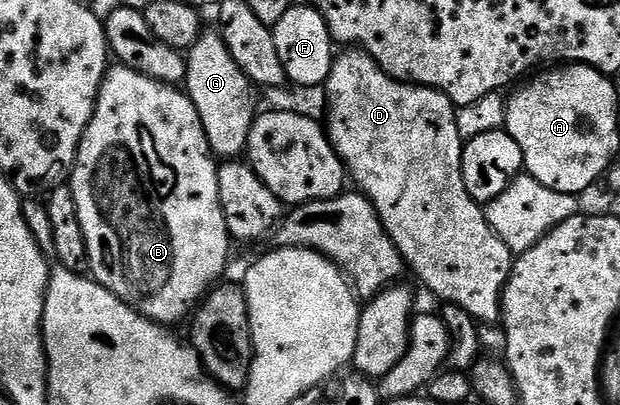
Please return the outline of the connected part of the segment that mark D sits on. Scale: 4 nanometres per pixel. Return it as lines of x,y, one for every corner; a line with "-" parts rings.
343,50
336,55
331,69
329,70
325,85
327,91
327,120
325,119
325,131
327,139
330,140
335,153
343,159
343,167
346,175
355,179
354,187
369,198
369,202
374,206
377,214
393,246
401,254
404,265
412,272
429,291
435,296
440,296
443,304
461,306
470,316
474,316
476,321
482,324
500,323
503,315
503,287
507,284
507,279
511,273
513,255
509,246
505,244
492,230
487,221
486,211
475,201
465,190
465,178
463,177
463,146
464,136
458,132
456,105
444,92
439,92
435,88
420,88
418,84
409,84
402,80
393,80
384,72
383,67
377,63
372,56
368,56
362,50

